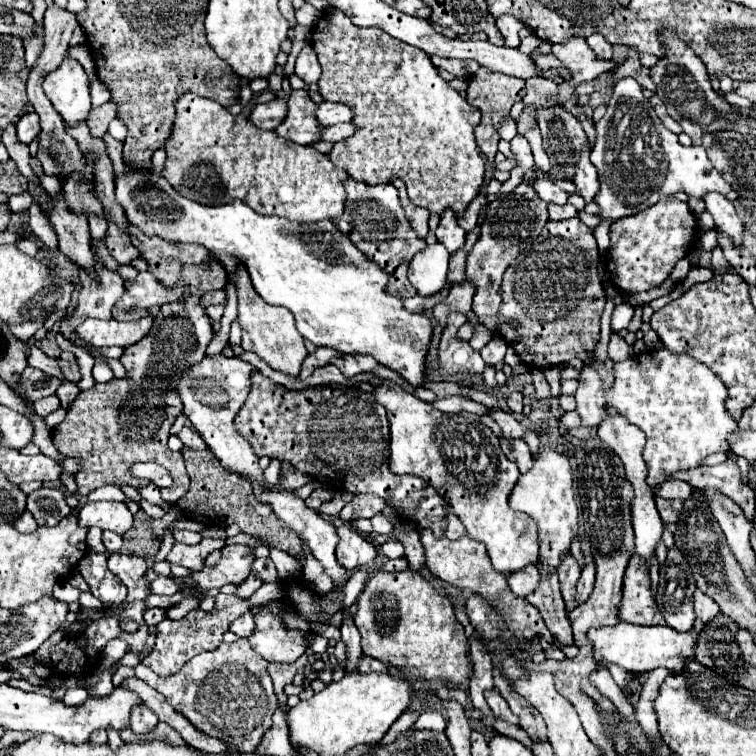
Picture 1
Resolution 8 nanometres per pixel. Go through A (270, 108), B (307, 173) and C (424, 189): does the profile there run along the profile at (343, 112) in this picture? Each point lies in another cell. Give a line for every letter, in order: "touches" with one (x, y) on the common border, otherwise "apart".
A: apart
B: apart
C: touches (343, 103)

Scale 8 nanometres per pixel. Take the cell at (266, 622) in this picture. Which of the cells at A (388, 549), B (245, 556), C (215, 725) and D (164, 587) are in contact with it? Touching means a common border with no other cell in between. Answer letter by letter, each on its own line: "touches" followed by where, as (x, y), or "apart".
A: apart
B: apart
C: touches (257, 651)
D: apart

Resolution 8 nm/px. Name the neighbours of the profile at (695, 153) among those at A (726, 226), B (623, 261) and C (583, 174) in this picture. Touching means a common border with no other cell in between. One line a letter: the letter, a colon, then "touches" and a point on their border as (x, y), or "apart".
A: touches (721, 194)
B: touches (642, 211)
C: touches (596, 173)

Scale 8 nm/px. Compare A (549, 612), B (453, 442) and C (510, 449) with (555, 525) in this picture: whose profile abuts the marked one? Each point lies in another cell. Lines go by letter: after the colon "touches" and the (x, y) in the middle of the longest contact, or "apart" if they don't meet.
A: touches (547, 569)
B: touches (528, 515)
C: touches (529, 469)

